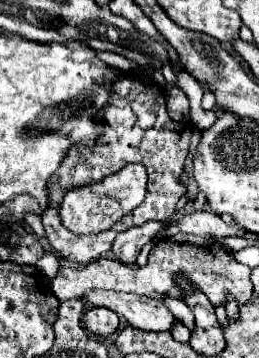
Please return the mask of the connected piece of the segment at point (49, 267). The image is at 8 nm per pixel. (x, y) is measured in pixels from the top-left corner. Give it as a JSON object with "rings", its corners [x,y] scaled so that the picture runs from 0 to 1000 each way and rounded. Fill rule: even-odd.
{"rings":[[[174,701],[166,707],[166,718],[143,729],[143,746],[189,774],[189,779],[205,779],[212,768],[220,768],[220,757],[228,757],[228,718],[212,712],[212,707],[197,707],[197,701]]]}

